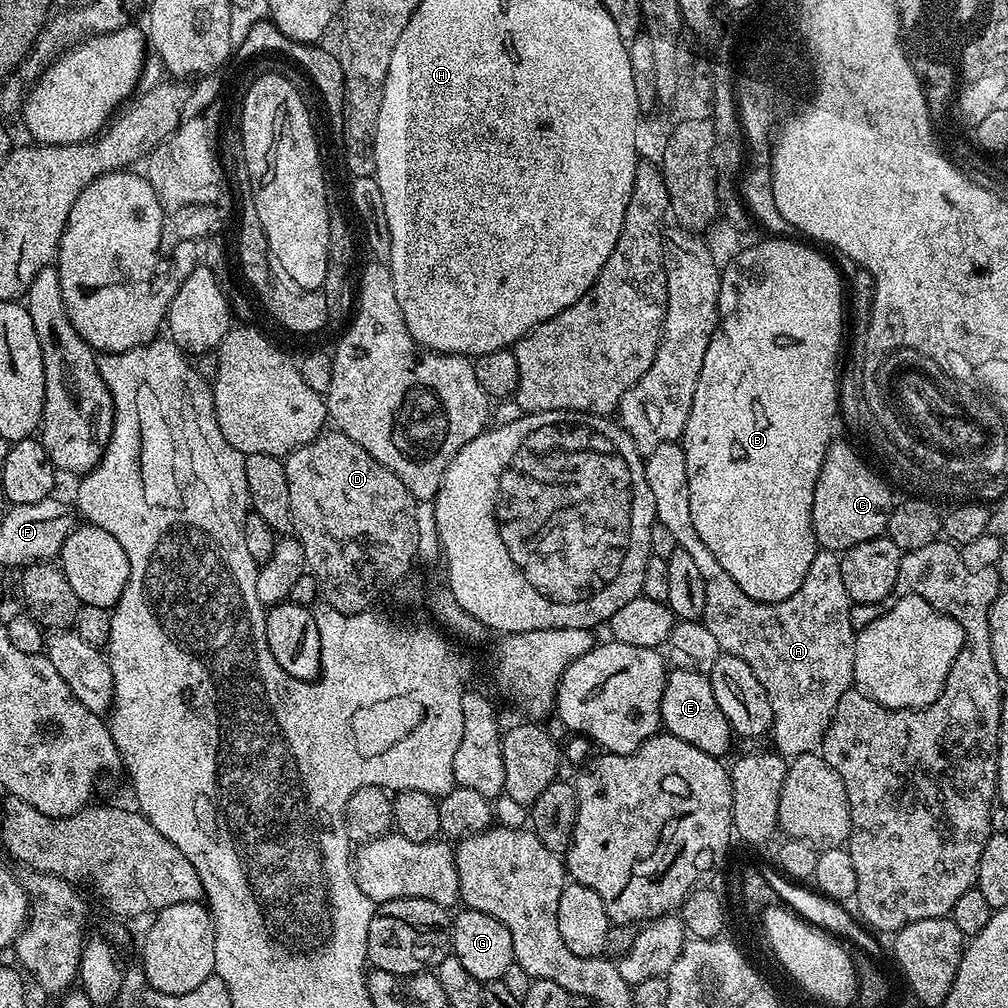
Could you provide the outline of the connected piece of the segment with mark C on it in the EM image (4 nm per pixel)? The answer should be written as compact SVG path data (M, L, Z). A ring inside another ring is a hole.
M836 438L828 445L812 503L812 529L821 549L840 554L845 548L858 546L858 542L887 533L894 499L884 485L885 477L879 474L846 441Z

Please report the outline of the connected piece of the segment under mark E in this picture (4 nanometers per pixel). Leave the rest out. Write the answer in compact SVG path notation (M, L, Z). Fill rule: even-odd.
M672 668L667 673L660 718L667 735L682 738L682 742L690 742L690 746L698 746L698 750L717 758L723 757L723 752L734 741L734 733L726 722L726 714L722 714L714 698L712 681L700 670Z

